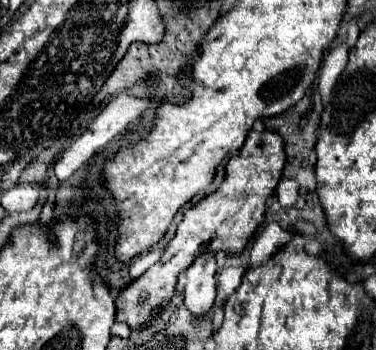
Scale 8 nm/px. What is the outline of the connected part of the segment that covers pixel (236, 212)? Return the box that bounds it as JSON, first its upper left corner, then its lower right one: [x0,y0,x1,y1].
[117,128,285,328]

